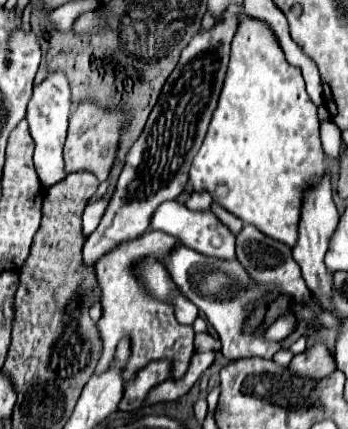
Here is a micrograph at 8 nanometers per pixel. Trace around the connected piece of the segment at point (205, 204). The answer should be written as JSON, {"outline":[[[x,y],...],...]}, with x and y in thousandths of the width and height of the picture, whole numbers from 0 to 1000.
{"outline":[[[583,445],[583,450],[555,450],[549,464],[537,469],[537,483],[555,492],[606,492],[606,473],[612,473],[606,455]]]}

